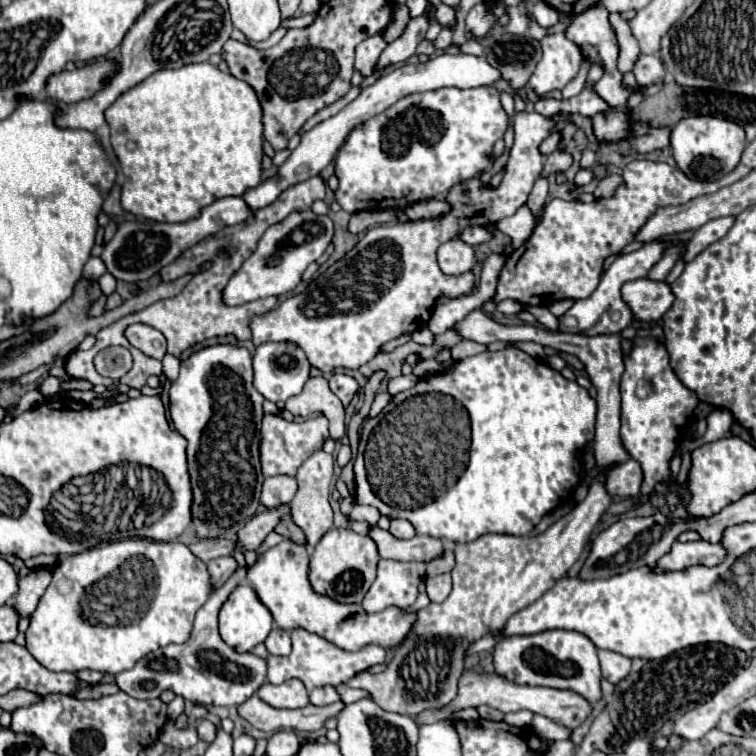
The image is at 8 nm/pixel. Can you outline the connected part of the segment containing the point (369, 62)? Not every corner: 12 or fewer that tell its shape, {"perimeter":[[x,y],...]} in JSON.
{"perimeter":[[382,34],[356,46],[356,70],[372,74],[376,58],[386,48]]}

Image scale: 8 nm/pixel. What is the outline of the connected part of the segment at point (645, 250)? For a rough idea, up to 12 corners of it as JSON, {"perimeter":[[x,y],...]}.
{"perimeter":[[666,242],[618,256],[598,288],[566,312],[584,336],[632,324],[620,288],[644,278]]}

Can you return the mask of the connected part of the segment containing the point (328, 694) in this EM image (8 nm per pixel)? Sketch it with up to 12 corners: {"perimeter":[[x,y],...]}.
{"perimeter":[[322,686],[310,692],[310,702],[326,706],[340,700],[336,686]]}

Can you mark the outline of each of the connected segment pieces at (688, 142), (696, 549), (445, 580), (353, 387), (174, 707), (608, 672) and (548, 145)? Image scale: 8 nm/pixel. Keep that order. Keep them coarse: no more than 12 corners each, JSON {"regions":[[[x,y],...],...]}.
{"regions":[[[716,116],[680,120],[670,134],[690,180],[720,180],[744,152],[744,128]],[[676,540],[654,572],[686,570],[724,560],[720,544]],[[450,574],[426,580],[432,602],[444,602],[452,590]],[[332,374],[329,387],[338,398],[354,398],[358,382]],[[176,696],[167,705],[168,717],[175,720],[185,710],[185,701]],[[598,650],[602,676],[618,684],[630,672],[630,658]],[[562,132],[552,136],[540,144],[540,152],[548,156],[558,150],[562,142]]]}

